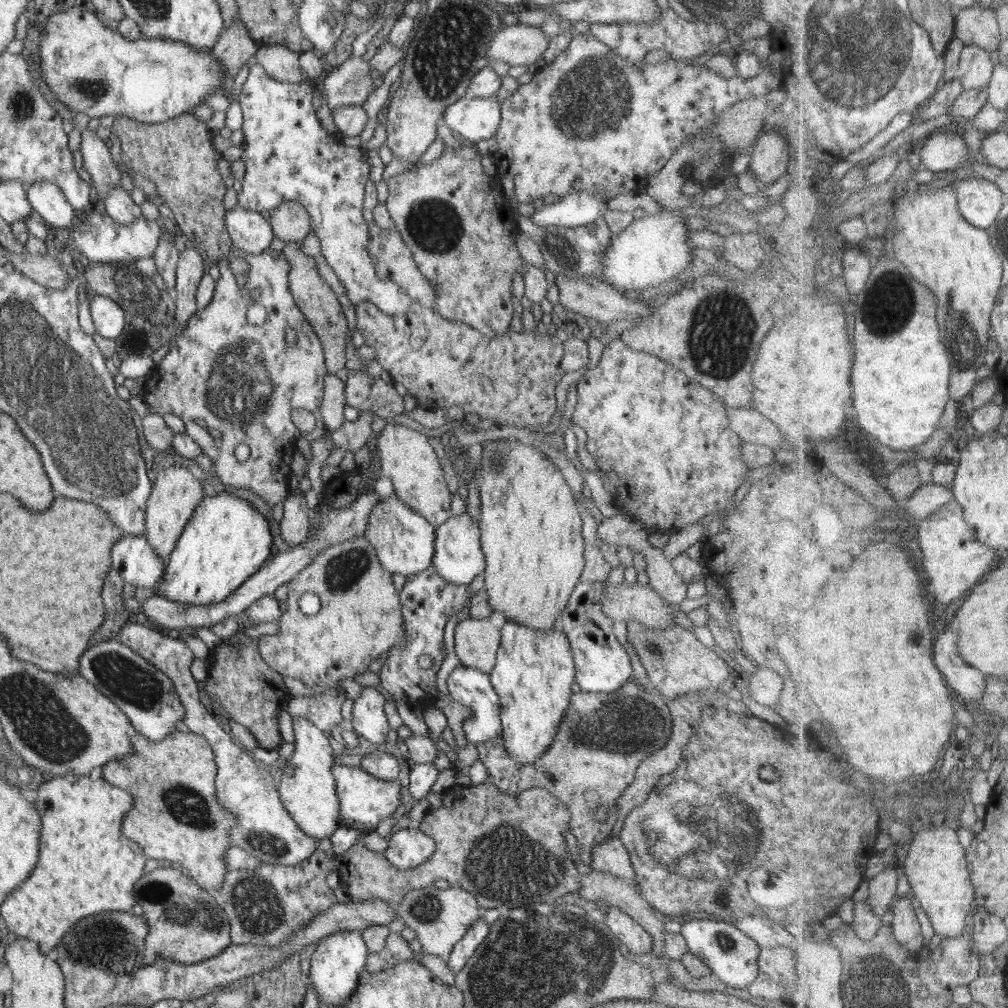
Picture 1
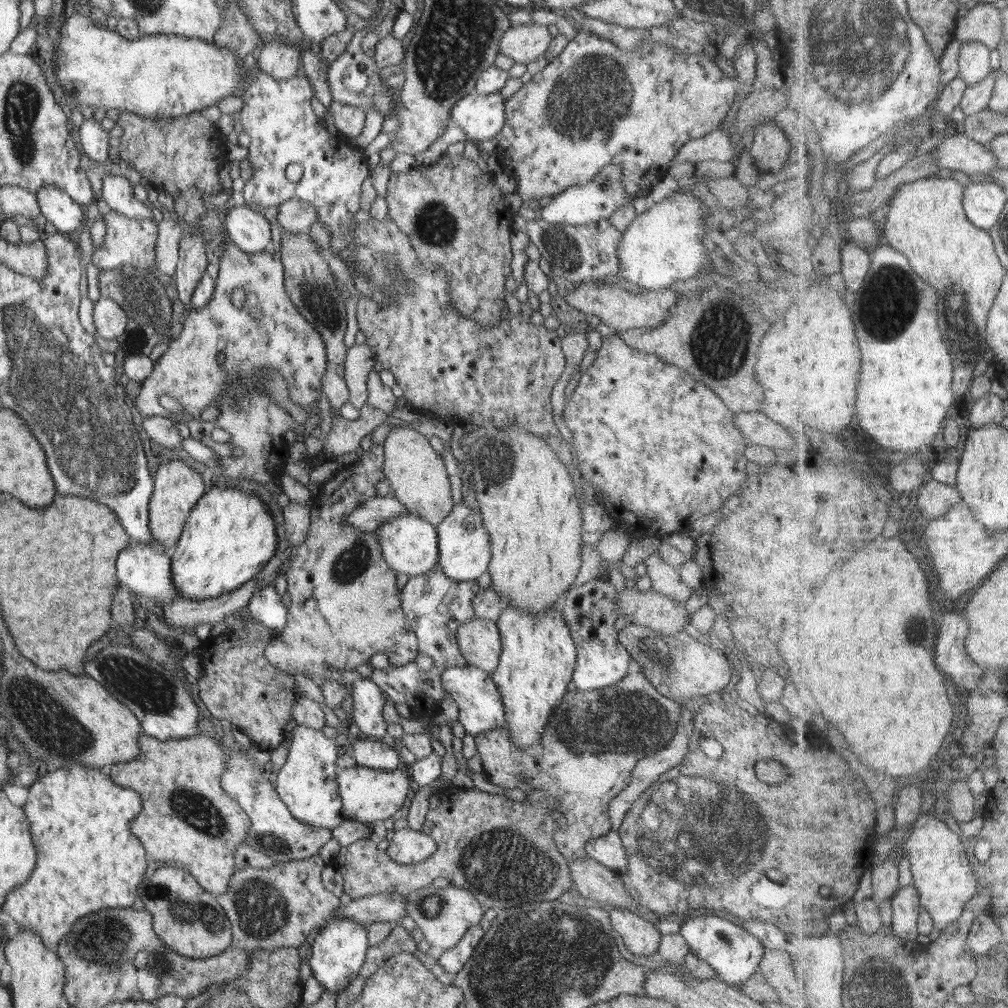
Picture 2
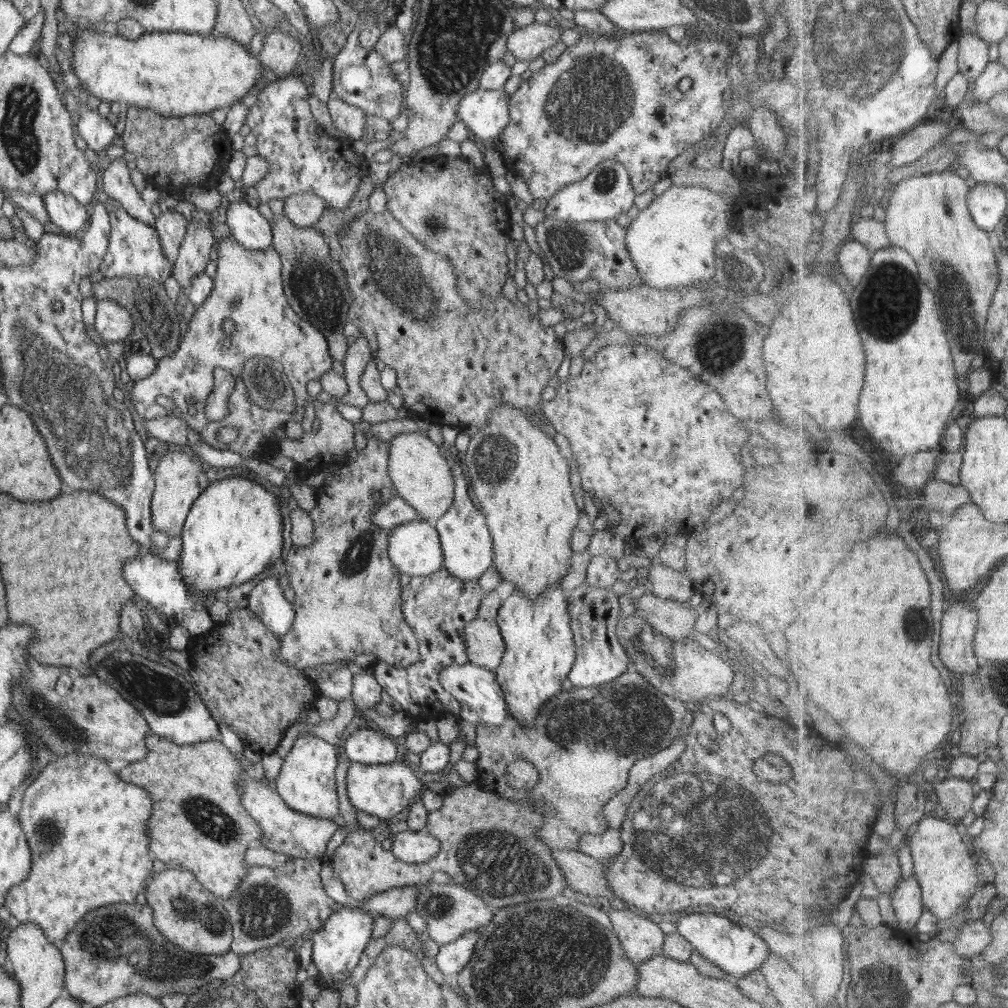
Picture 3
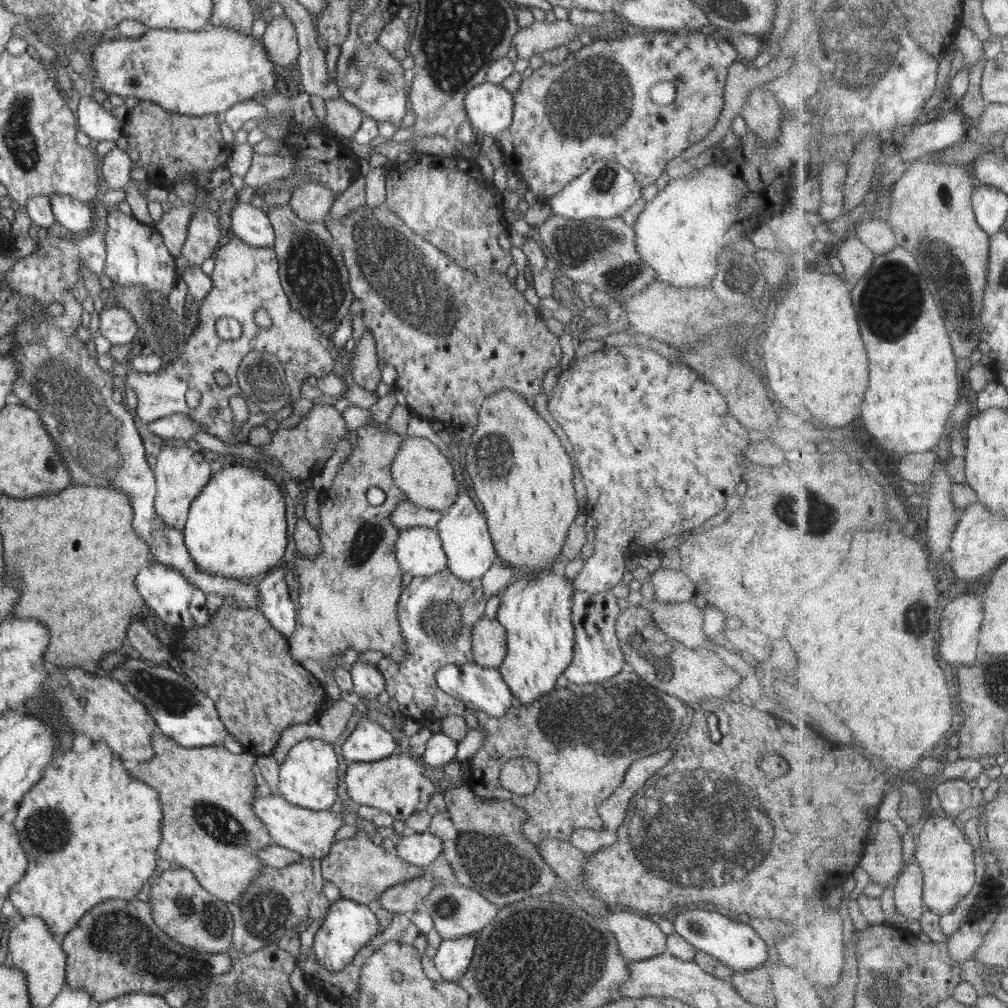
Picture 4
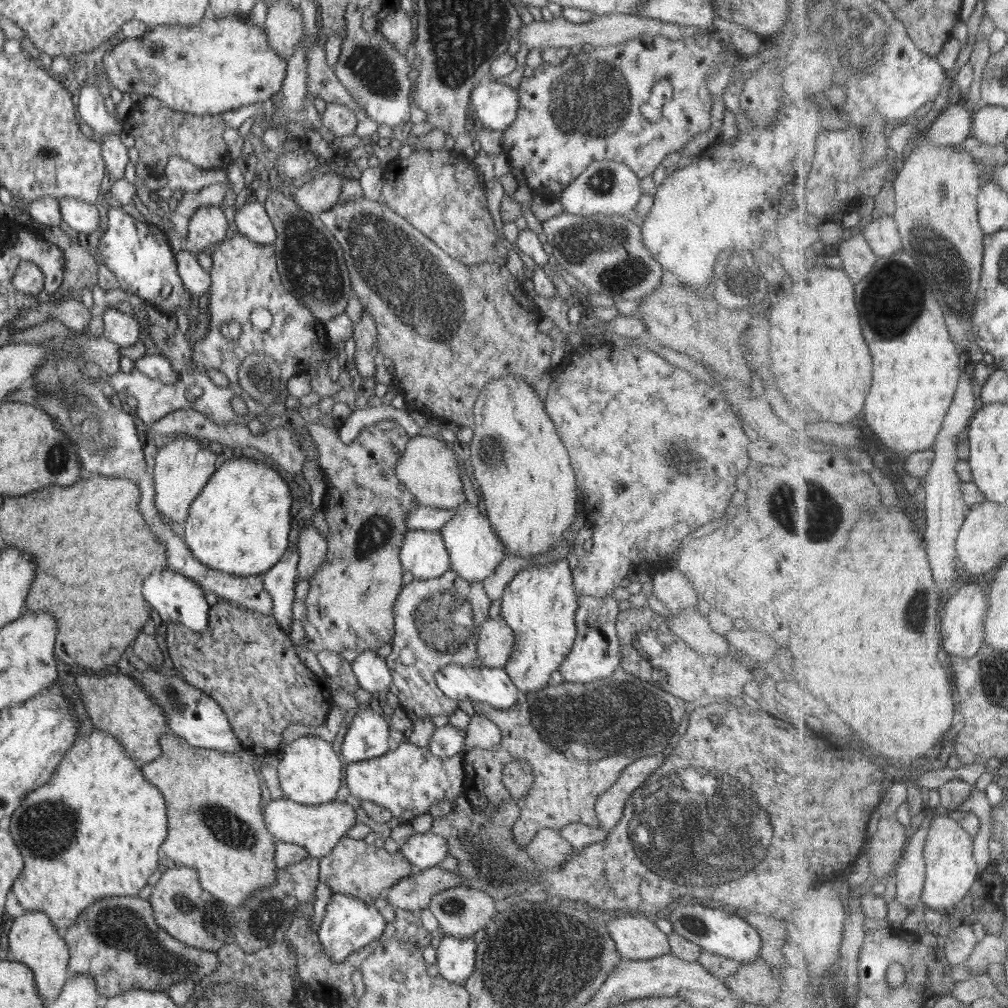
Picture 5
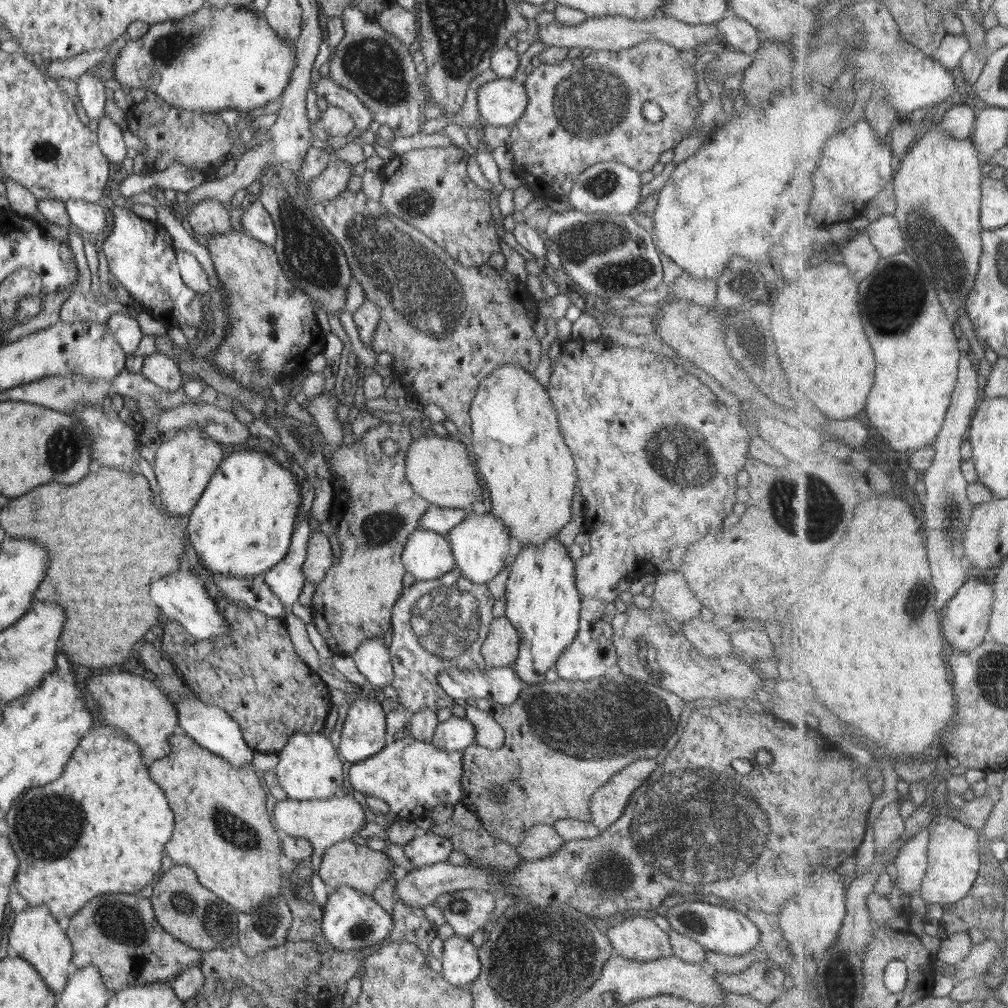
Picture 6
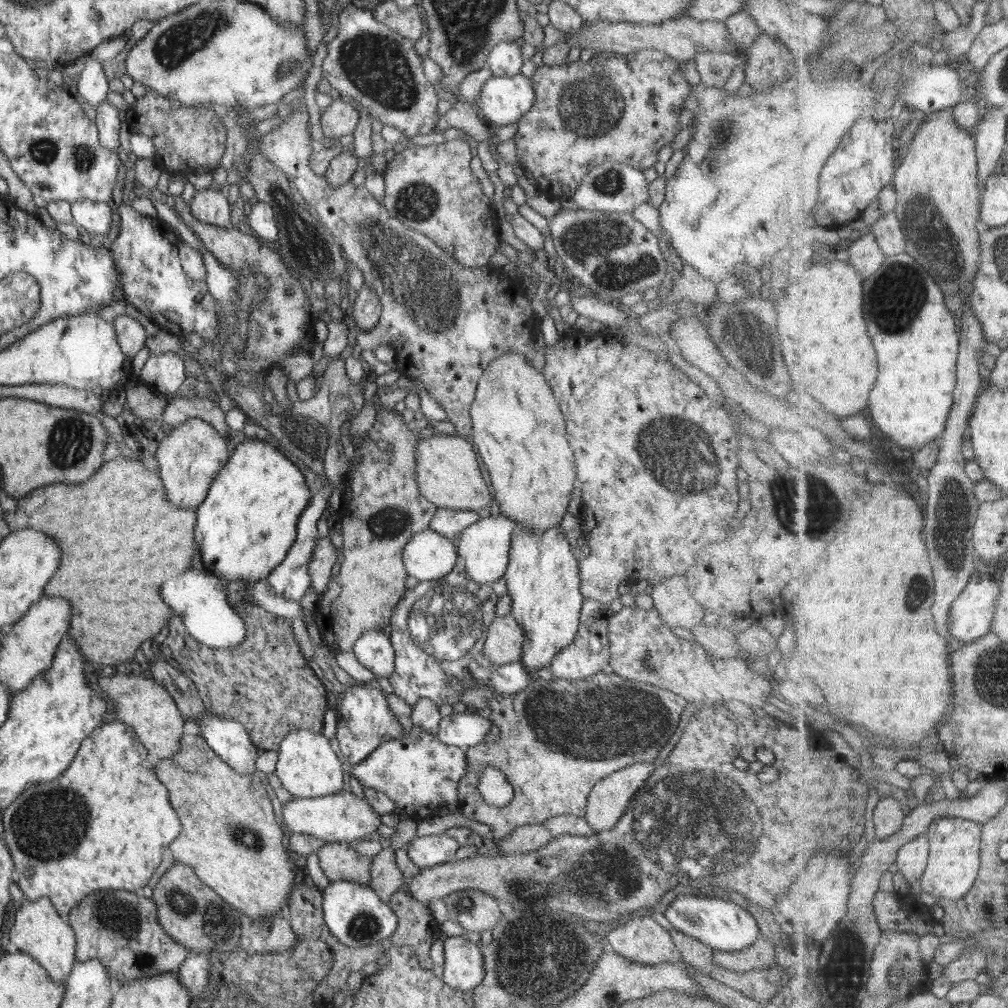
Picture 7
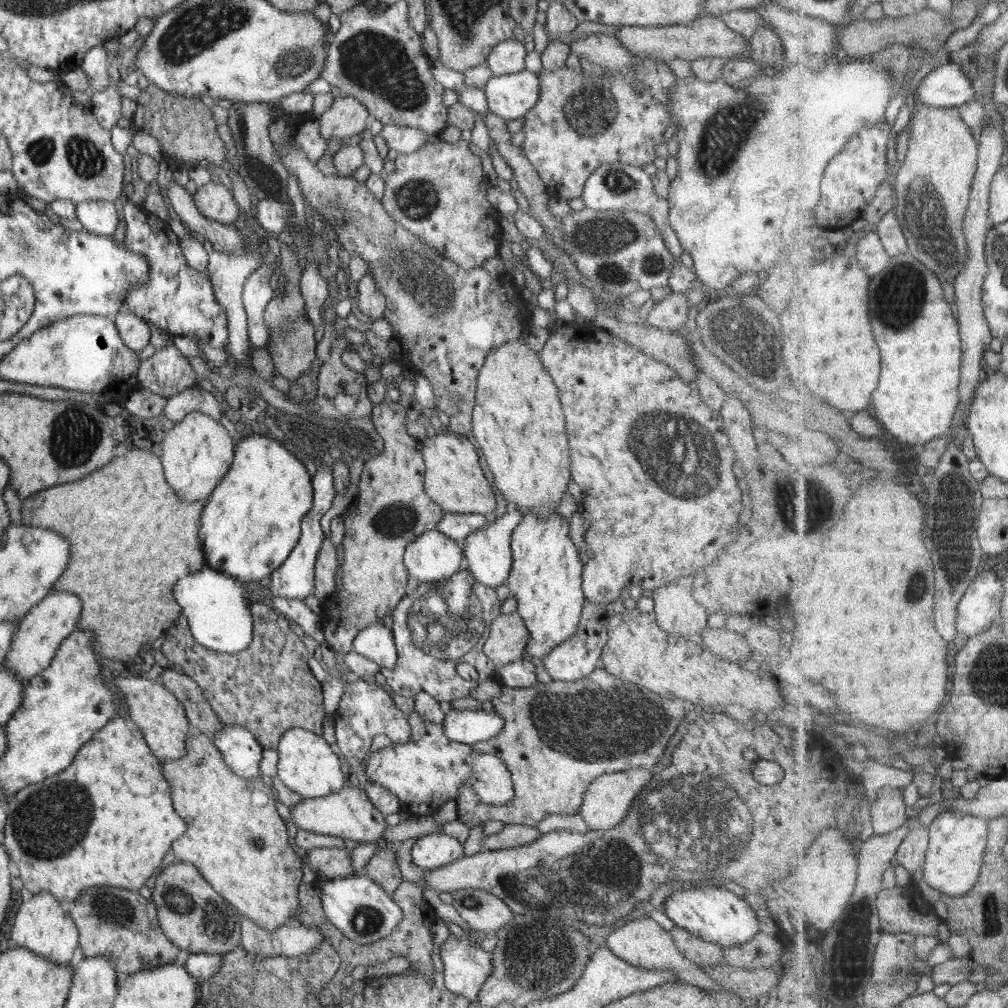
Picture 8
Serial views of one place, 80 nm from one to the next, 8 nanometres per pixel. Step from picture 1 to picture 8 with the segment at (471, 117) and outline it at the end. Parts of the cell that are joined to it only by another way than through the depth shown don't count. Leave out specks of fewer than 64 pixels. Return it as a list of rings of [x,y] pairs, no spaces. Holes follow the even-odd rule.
[[[522,70],[492,77],[484,87],[488,109],[506,122],[522,118],[539,98],[538,74]]]

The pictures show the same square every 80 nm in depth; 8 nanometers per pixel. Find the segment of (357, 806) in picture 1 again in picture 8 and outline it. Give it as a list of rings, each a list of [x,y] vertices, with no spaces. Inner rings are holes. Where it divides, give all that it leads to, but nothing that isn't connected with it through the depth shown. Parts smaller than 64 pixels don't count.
[[[414,711],[408,716],[410,738],[408,742],[396,743],[392,747],[384,747],[370,753],[364,761],[365,772],[361,775],[364,782],[374,782],[394,793],[401,802],[402,810],[418,816],[418,808],[428,804],[433,811],[443,806],[449,800],[455,800],[459,793],[459,785],[465,783],[479,793],[480,799],[494,806],[505,805],[515,796],[513,781],[506,763],[498,755],[475,752],[472,745],[450,740],[444,732],[442,723],[429,723],[420,713]]]

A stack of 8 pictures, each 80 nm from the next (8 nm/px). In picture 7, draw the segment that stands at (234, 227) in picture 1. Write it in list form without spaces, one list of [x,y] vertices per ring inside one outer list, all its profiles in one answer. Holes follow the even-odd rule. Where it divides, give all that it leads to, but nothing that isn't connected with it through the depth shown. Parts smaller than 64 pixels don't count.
[[[252,201],[250,214],[246,217],[246,222],[258,239],[265,244],[275,244],[279,236],[279,228],[275,217],[275,210],[265,202]]]

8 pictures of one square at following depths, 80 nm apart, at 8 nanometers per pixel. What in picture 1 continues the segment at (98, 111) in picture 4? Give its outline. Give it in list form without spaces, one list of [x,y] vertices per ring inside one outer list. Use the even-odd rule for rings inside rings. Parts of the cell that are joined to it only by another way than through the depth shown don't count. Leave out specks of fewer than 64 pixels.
[[[86,127],[81,132],[82,171],[89,173],[94,180],[92,197],[93,203],[102,203],[108,191],[120,185],[120,172],[114,163],[105,141],[95,130]]]

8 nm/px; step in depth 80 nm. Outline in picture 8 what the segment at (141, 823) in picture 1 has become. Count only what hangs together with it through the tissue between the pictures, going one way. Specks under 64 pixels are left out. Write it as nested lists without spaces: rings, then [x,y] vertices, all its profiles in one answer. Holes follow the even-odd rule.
[[[189,733],[186,739],[187,753],[182,758],[162,760],[162,776],[171,786],[173,807],[184,819],[188,830],[178,838],[172,848],[176,861],[193,864],[214,890],[239,910],[242,918],[253,920],[261,929],[269,932],[292,923],[301,907],[299,886],[302,882],[302,859],[296,855],[288,841],[288,830],[278,815],[271,799],[268,803],[252,802],[254,790],[267,790],[261,778],[241,778],[225,763],[223,754],[208,735]]]

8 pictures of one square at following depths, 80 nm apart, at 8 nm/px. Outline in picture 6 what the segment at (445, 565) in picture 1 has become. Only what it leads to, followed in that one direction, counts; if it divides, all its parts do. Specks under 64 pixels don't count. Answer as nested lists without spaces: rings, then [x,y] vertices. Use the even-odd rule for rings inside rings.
[[[471,509],[467,511],[468,517],[464,518],[464,522],[458,524],[458,527],[450,530],[446,538],[450,543],[454,562],[462,574],[472,582],[484,584],[504,569],[512,540],[508,536],[508,528],[498,518],[490,514],[478,516]]]

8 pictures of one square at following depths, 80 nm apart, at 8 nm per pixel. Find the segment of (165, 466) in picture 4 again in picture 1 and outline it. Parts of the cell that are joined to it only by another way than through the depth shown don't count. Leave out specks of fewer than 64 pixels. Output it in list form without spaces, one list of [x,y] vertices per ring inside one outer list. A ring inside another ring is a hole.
[[[171,465],[166,469],[158,470],[154,478],[152,493],[148,498],[148,503],[146,503],[144,518],[146,531],[144,531],[144,536],[148,544],[154,549],[156,556],[166,563],[186,524],[194,514],[196,506],[205,497],[205,493],[200,481],[188,471],[186,466]]]

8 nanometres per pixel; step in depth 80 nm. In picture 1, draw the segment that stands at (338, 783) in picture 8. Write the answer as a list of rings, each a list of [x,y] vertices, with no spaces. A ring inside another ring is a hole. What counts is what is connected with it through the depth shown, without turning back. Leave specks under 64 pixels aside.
[[[292,716],[293,729],[295,738],[295,750],[290,760],[287,761],[285,767],[280,773],[281,782],[278,786],[280,800],[284,808],[290,813],[290,816],[296,821],[296,824],[311,837],[316,837],[318,843],[323,839],[328,839],[333,832],[340,826],[340,801],[336,792],[334,776],[332,775],[332,767],[334,765],[335,756],[332,754],[332,747],[324,733],[306,720],[303,716]]]

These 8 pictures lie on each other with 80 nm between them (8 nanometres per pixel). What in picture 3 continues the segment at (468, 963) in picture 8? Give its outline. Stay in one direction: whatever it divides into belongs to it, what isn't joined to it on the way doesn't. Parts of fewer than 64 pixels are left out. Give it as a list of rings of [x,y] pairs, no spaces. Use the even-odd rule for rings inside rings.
[[[482,930],[468,931],[454,942],[440,945],[439,953],[434,957],[437,968],[445,975],[460,975],[474,954]]]

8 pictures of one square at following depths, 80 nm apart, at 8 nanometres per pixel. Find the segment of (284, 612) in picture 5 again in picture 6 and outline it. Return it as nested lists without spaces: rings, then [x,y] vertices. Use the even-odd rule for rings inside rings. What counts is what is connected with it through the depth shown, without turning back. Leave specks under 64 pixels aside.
[[[311,515],[306,516],[305,520],[299,519],[296,524],[286,557],[263,575],[270,590],[284,603],[287,614],[292,604],[298,600],[306,581],[302,565],[306,561],[308,539],[312,535],[309,516]]]

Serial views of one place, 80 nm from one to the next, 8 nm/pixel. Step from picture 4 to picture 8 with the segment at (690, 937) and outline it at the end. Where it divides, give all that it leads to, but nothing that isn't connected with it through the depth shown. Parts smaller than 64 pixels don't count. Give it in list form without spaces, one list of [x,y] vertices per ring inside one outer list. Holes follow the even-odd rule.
[[[706,885],[705,887],[676,886],[674,892],[666,897],[663,907],[667,917],[676,927],[691,932],[698,938],[716,943],[722,948],[748,942],[758,929],[758,917],[744,898],[734,894],[724,885]]]

